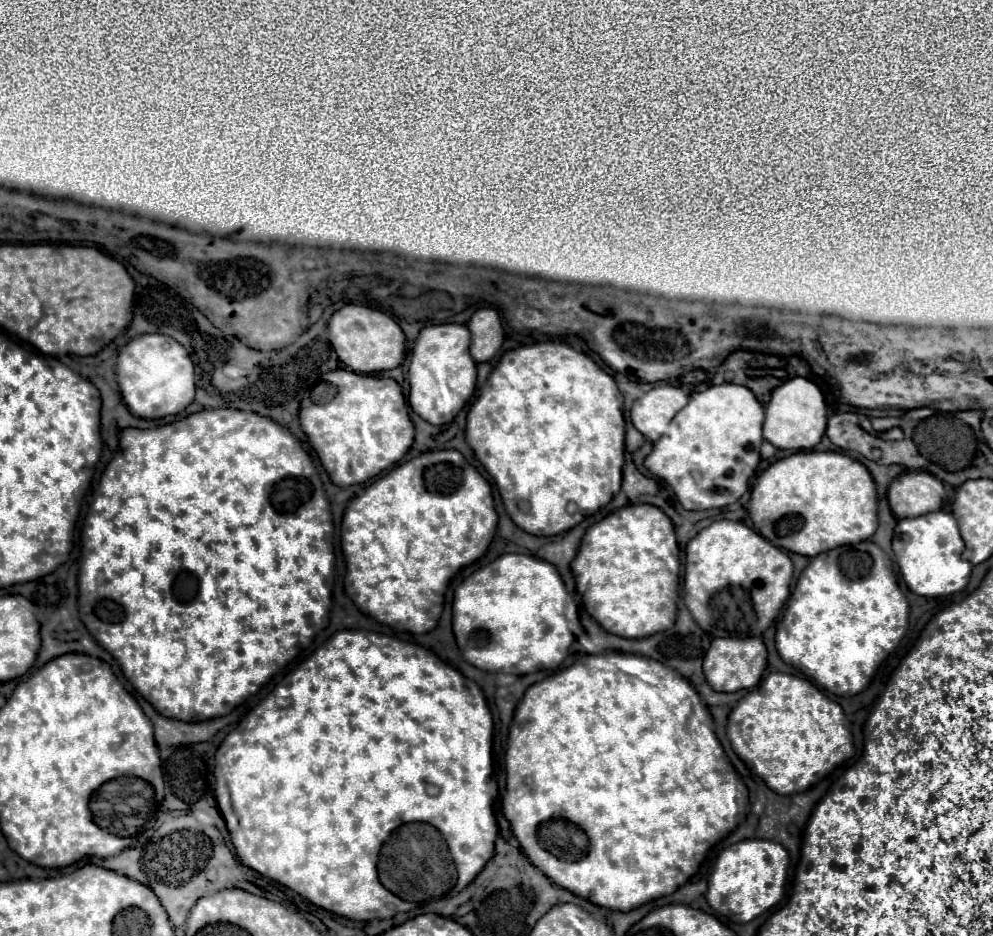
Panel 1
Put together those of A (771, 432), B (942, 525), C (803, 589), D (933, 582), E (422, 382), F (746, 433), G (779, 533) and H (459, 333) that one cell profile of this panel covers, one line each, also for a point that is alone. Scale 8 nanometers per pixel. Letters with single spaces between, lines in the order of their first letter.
A
B D
C
E H
F
G

